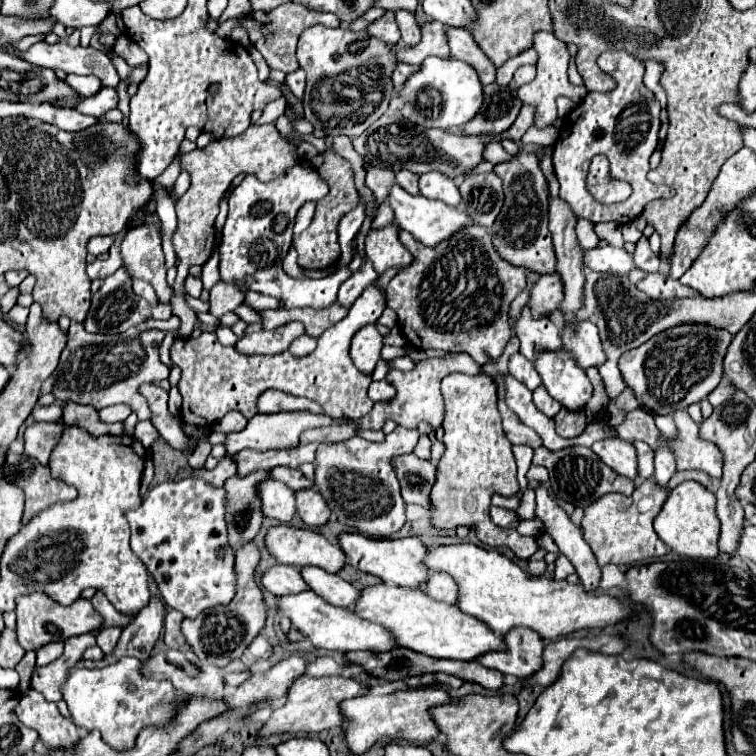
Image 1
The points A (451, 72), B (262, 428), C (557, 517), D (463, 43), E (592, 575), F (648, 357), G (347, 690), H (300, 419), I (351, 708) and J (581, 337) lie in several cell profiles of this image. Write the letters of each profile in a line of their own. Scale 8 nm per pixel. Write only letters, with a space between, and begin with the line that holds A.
A
B H
C E
D
F
G
I
J

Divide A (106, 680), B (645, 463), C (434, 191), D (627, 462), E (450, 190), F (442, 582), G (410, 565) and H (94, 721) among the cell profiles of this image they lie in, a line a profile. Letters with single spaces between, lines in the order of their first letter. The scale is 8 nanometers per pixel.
A H
B
C E
D
F
G

